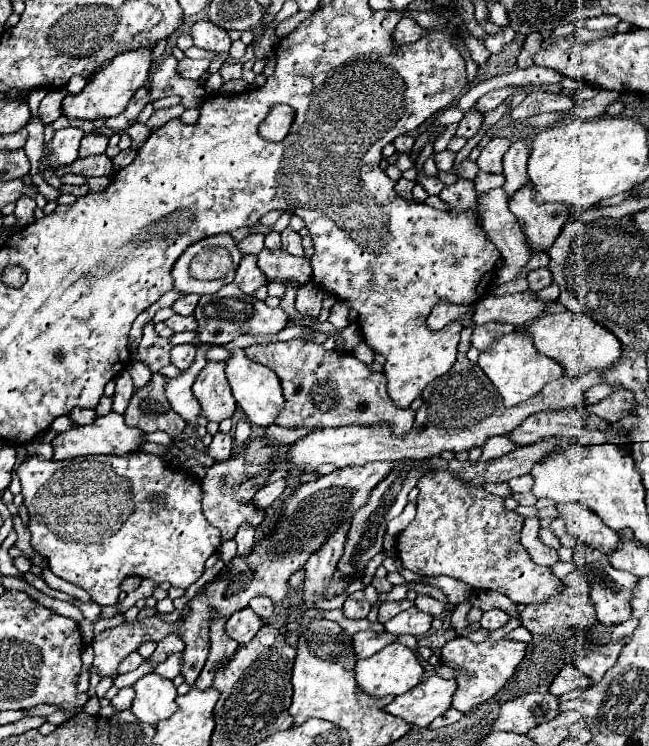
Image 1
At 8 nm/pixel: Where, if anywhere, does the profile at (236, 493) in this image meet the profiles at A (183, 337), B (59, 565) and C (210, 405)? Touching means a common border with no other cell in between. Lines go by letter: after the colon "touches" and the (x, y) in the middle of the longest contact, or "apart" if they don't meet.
A: apart
B: touches (204, 513)
C: apart

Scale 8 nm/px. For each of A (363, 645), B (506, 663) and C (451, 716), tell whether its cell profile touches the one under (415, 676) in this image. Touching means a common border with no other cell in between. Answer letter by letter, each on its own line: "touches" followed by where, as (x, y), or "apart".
A: touches (378, 651)
B: apart
C: apart

